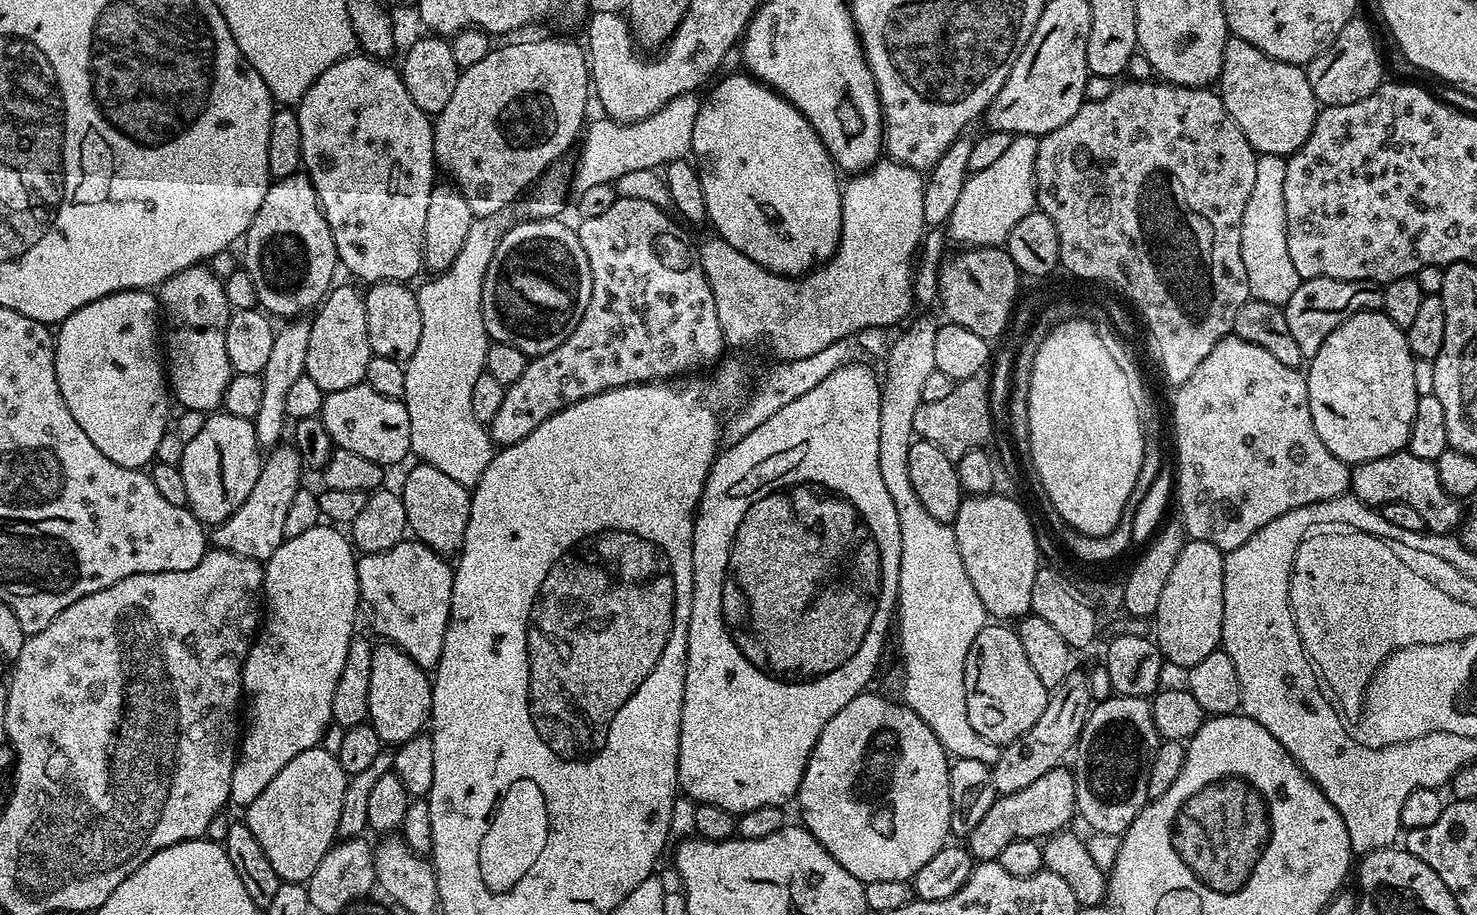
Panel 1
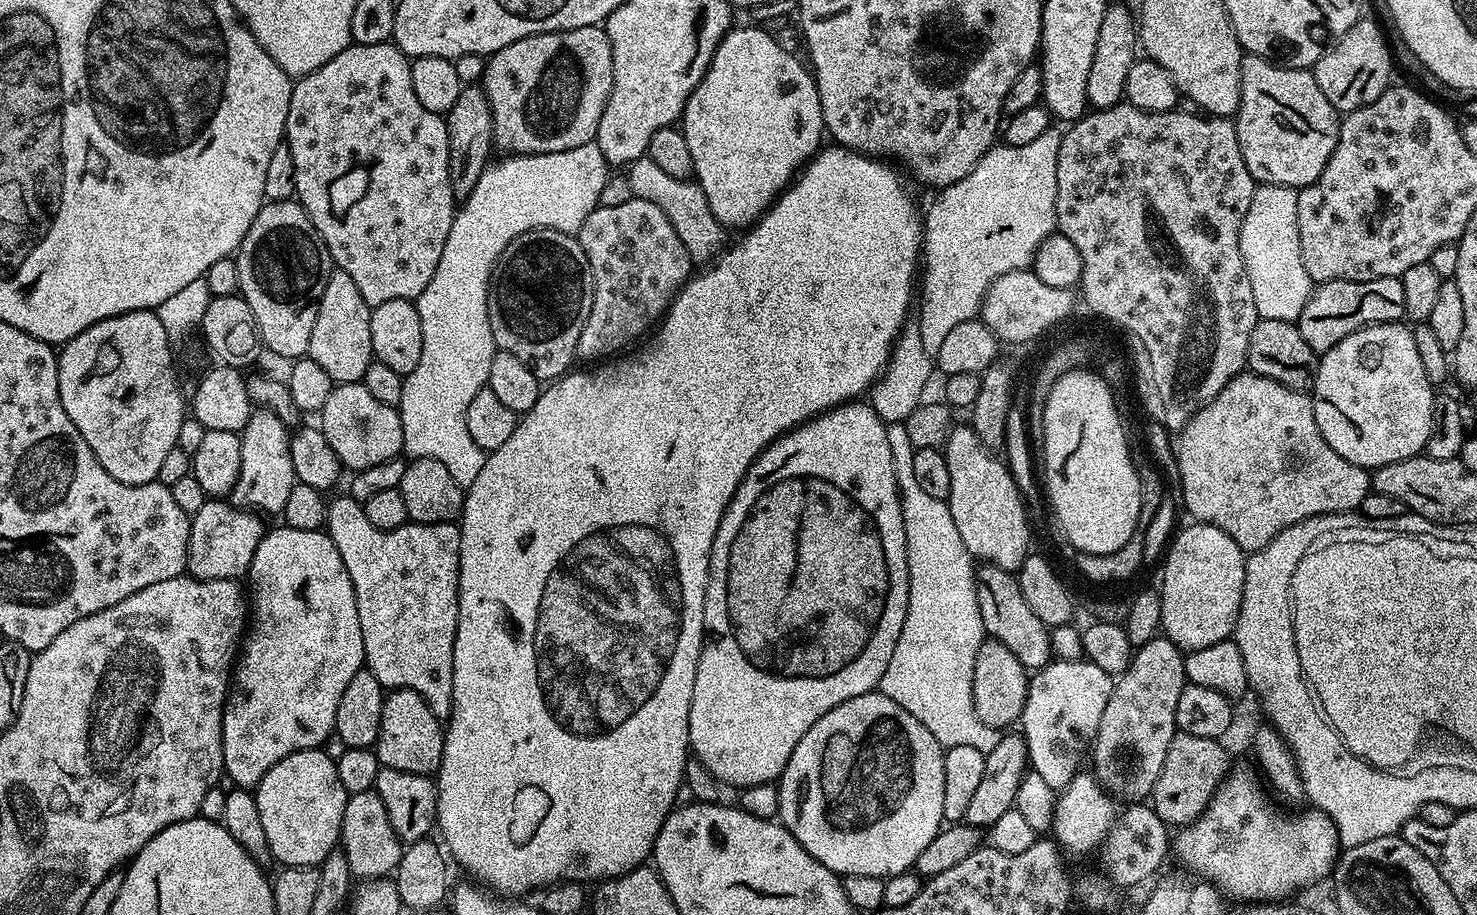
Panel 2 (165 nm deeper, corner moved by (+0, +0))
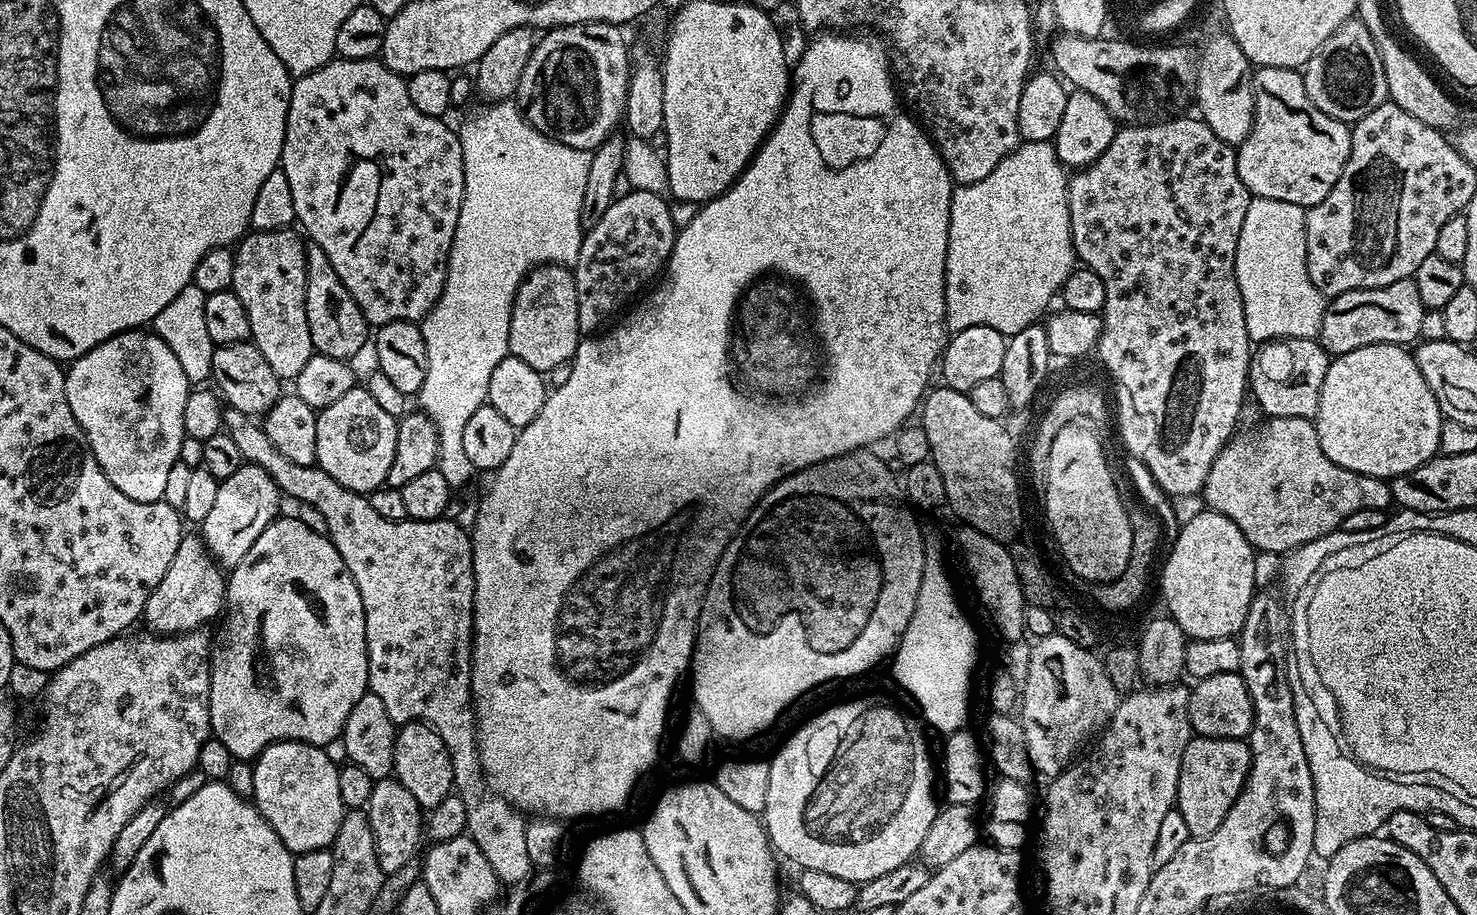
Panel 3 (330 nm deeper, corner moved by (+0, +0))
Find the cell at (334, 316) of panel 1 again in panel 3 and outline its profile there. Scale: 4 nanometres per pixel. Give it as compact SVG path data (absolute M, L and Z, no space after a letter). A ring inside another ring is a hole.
M309 243L304 249L306 254L306 318L310 326L312 347L319 355L351 361L370 340L370 325L365 320L358 302L350 298L350 290L342 286L330 258L326 258L322 246Z

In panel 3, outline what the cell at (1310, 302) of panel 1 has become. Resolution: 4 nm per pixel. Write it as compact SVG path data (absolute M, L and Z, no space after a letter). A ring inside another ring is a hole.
M1412 278L1381 288L1350 290L1327 301L1318 339L1333 357L1371 344L1412 346L1420 340L1422 314L1425 311L1418 286Z

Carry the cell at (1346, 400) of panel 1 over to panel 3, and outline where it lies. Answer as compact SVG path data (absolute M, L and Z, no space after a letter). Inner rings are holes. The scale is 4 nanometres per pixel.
M1371 344L1362 346L1358 350L1350 350L1346 354L1335 357L1329 363L1326 370L1326 382L1322 382L1322 394L1320 395L1320 410L1314 423L1318 430L1318 438L1322 442L1322 450L1326 450L1326 458L1346 470L1354 470L1358 474L1367 476L1379 476L1391 478L1401 476L1418 466L1425 464L1427 460L1440 452L1440 422L1442 413L1430 386L1426 386L1426 378L1422 378L1422 370L1418 370L1418 362L1415 355L1403 344Z

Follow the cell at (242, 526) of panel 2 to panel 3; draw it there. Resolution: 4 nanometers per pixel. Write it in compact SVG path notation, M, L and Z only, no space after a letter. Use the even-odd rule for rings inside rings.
M186 534L178 542L178 550L174 553L174 562L170 562L170 570L154 586L150 598L146 598L143 623L156 634L179 634L199 629L206 620L221 615L224 607L224 590L226 576L219 564L208 553L203 539L196 534Z

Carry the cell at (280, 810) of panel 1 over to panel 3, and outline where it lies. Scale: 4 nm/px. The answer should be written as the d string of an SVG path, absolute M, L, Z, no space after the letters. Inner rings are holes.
M277 740L261 750L252 772L251 799L289 852L318 852L331 845L346 809L342 794L338 794L340 768L327 758L321 745Z

